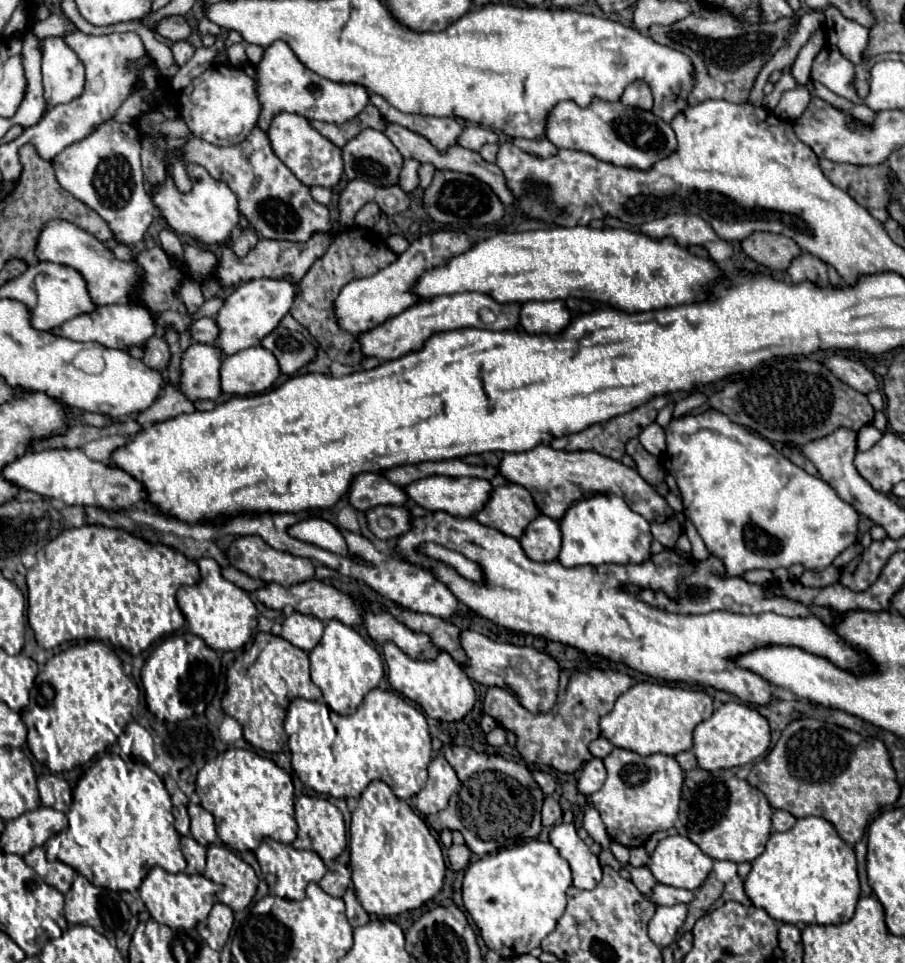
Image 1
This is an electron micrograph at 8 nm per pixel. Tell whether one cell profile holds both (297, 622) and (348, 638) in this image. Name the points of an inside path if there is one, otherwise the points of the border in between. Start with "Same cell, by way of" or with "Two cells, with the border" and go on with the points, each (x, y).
Two cells, with the border (308, 654), (320, 642), (320, 639), (322, 638), (324, 632), (324, 623)

